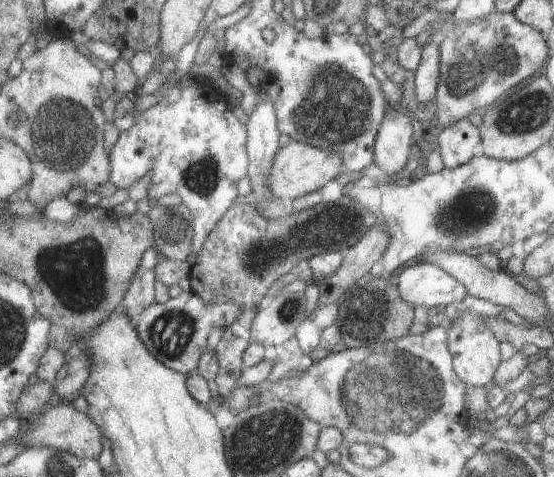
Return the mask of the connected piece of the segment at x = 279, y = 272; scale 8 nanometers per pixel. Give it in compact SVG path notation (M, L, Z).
M346 189L340 201L318 205L314 209L306 209L292 215L282 215L278 219L264 219L252 201L244 199L242 203L230 207L230 211L218 221L214 231L210 233L204 249L198 253L196 263L190 273L190 287L196 295L206 299L208 303L226 303L236 301L246 307L246 317L230 329L224 329L222 339L216 347L216 355L220 359L218 387L222 395L228 397L238 389L238 383L244 373L244 355L252 345L252 323L256 319L256 307L268 297L268 291L280 277L286 273L298 271L308 261L318 255L338 253L352 249L360 237L366 233L366 211L362 205L356 205Z

